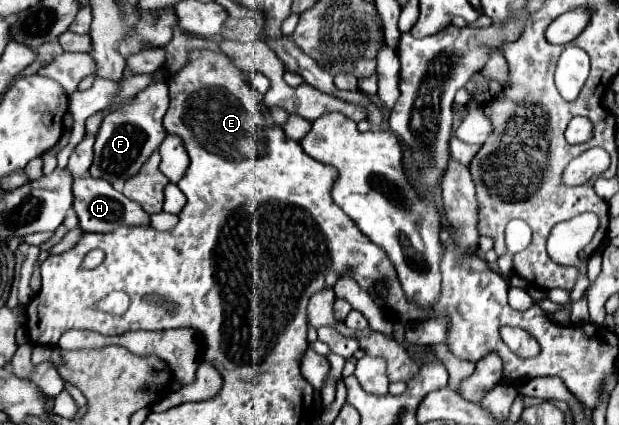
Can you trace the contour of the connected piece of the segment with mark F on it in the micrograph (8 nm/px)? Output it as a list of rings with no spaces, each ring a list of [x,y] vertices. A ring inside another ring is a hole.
[[[154,82],[146,90],[138,92],[134,104],[106,116],[96,136],[94,162],[90,166],[90,174],[96,178],[104,178],[116,190],[122,190],[124,182],[132,178],[150,158],[150,154],[162,144],[166,136],[166,130],[162,126],[166,110],[168,110],[168,84]]]

